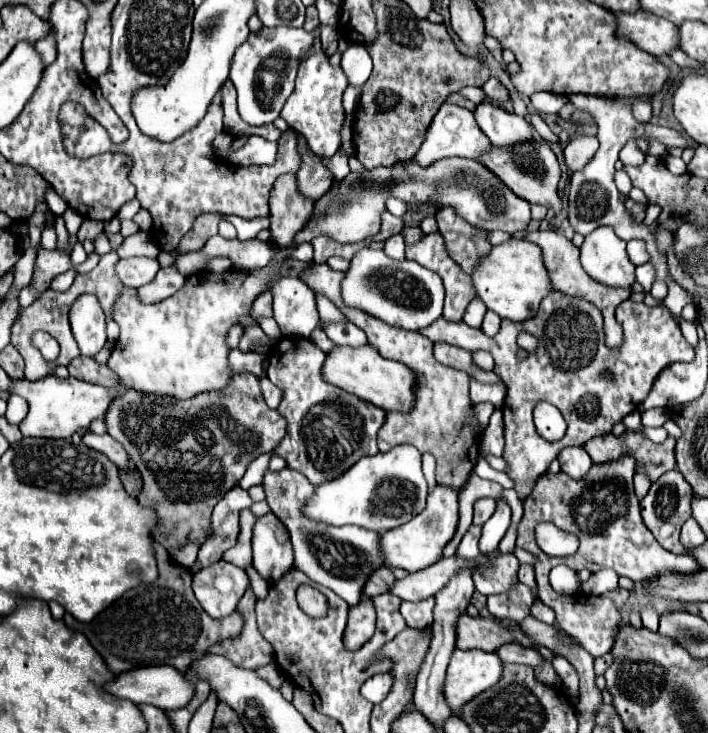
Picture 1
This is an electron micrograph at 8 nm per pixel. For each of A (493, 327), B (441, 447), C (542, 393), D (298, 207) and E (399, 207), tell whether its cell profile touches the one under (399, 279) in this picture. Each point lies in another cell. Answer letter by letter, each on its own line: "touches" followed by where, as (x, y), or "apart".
A: apart
B: touches (369, 313)
C: touches (431, 324)
D: apart
E: apart

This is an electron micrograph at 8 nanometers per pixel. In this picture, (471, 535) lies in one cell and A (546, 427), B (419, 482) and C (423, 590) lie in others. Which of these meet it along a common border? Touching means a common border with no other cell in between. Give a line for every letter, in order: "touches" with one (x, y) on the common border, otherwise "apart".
A: apart
B: apart
C: touches (467, 559)

